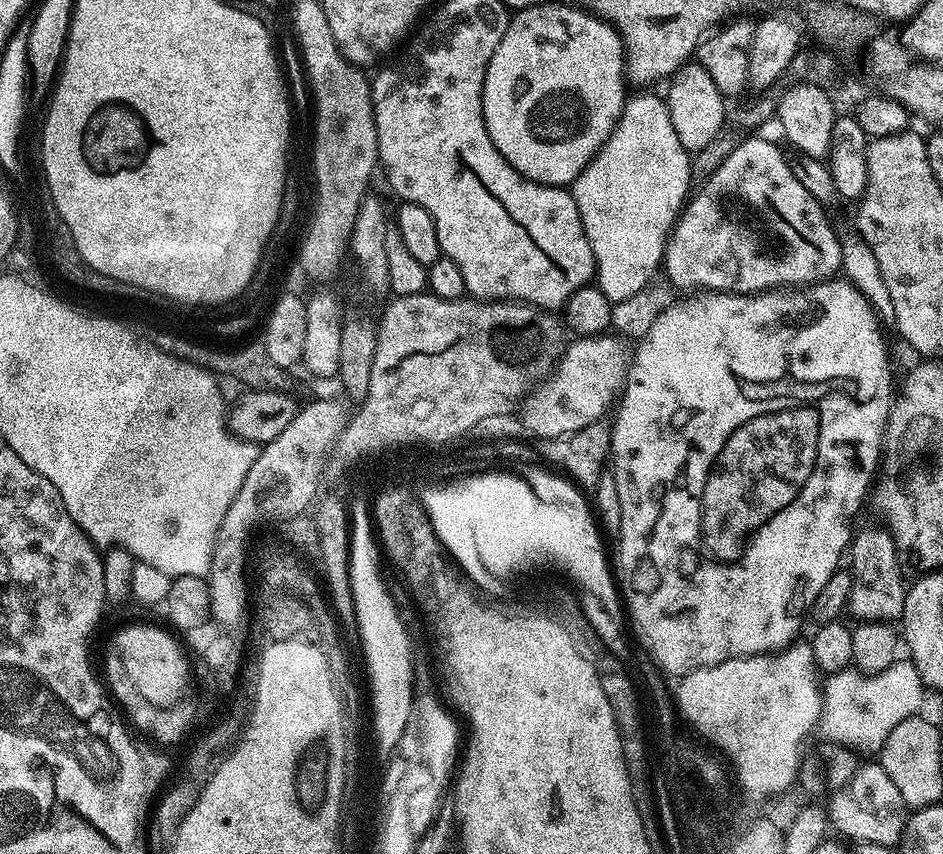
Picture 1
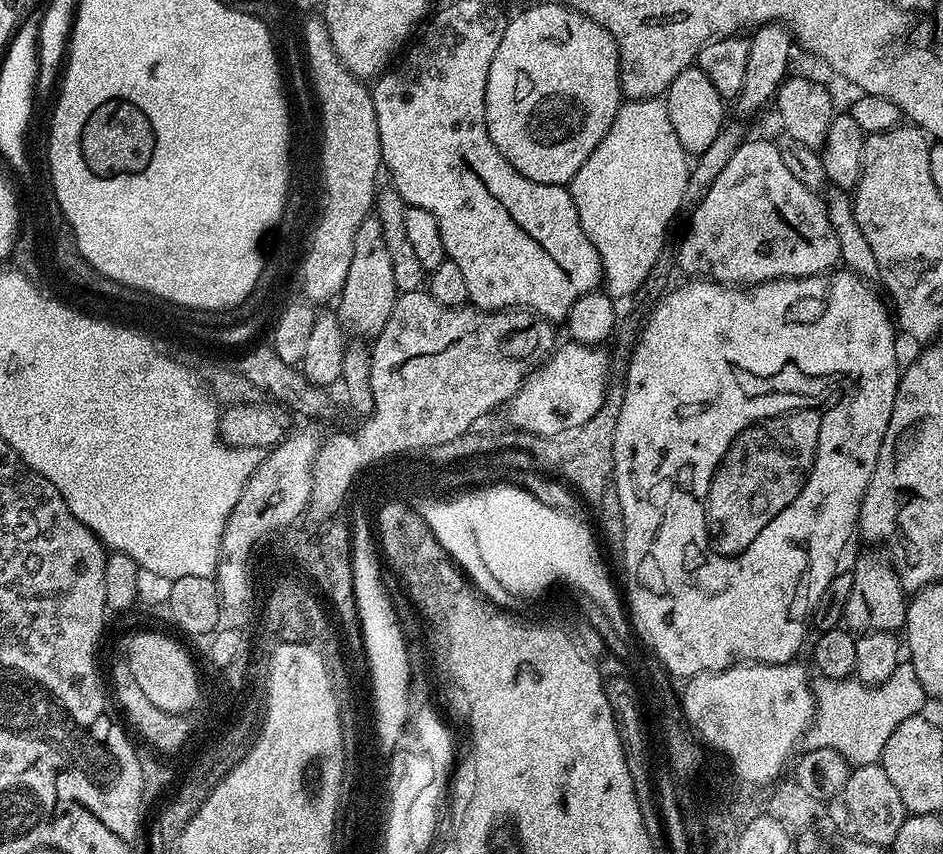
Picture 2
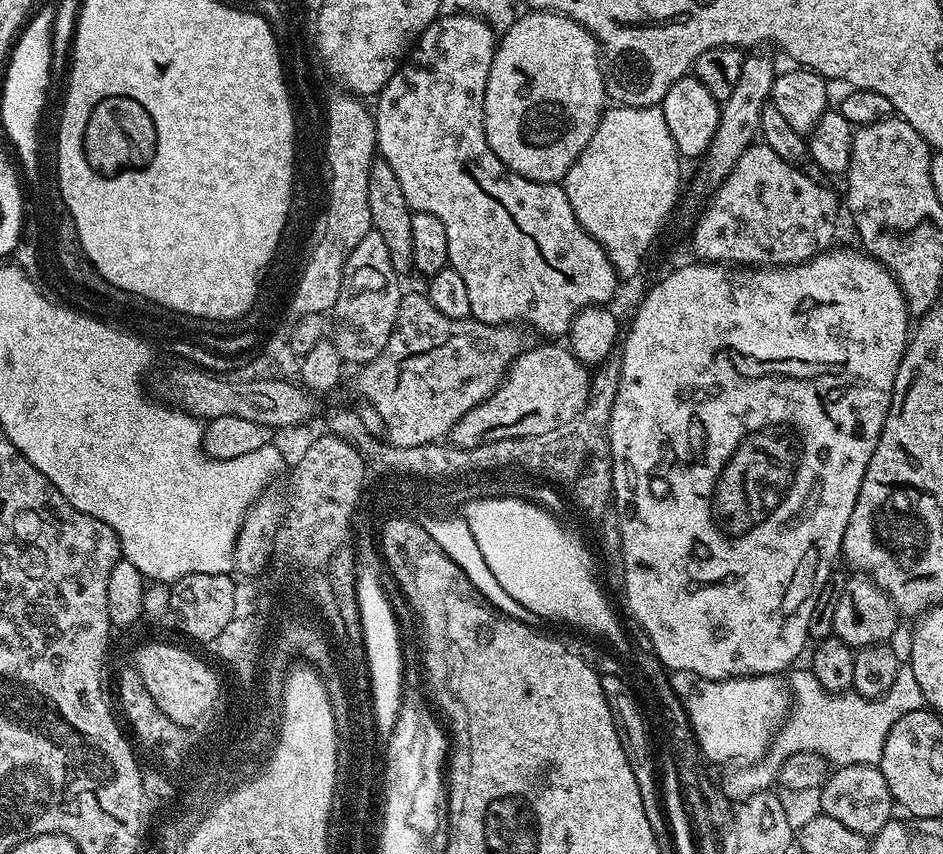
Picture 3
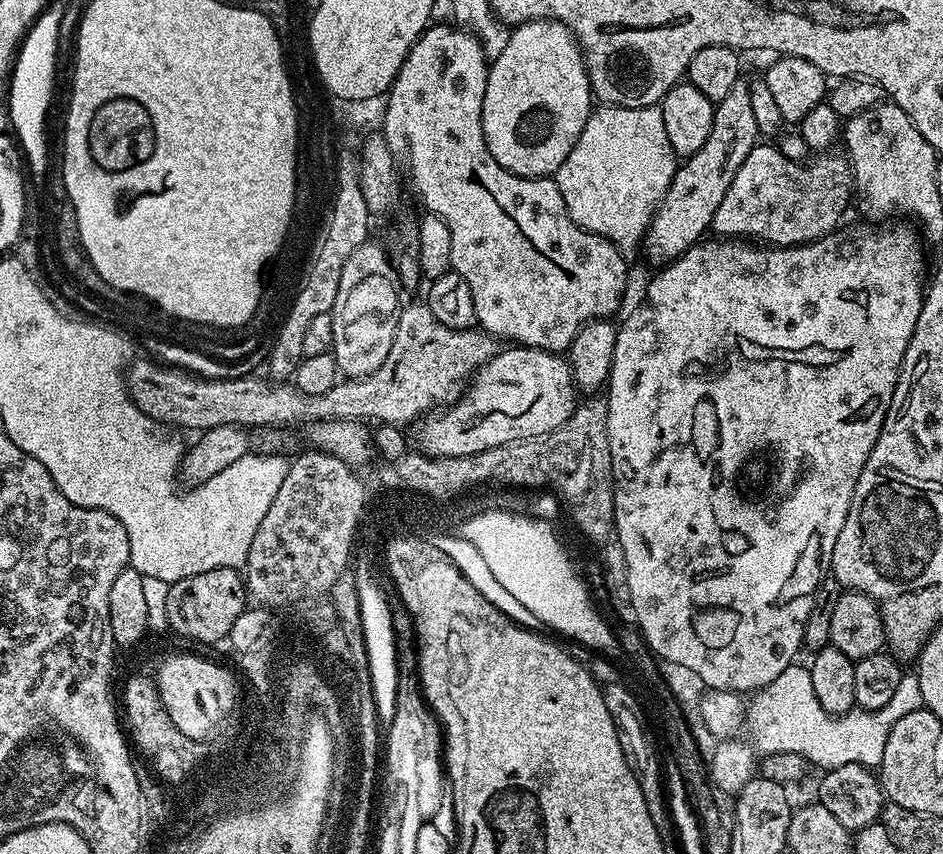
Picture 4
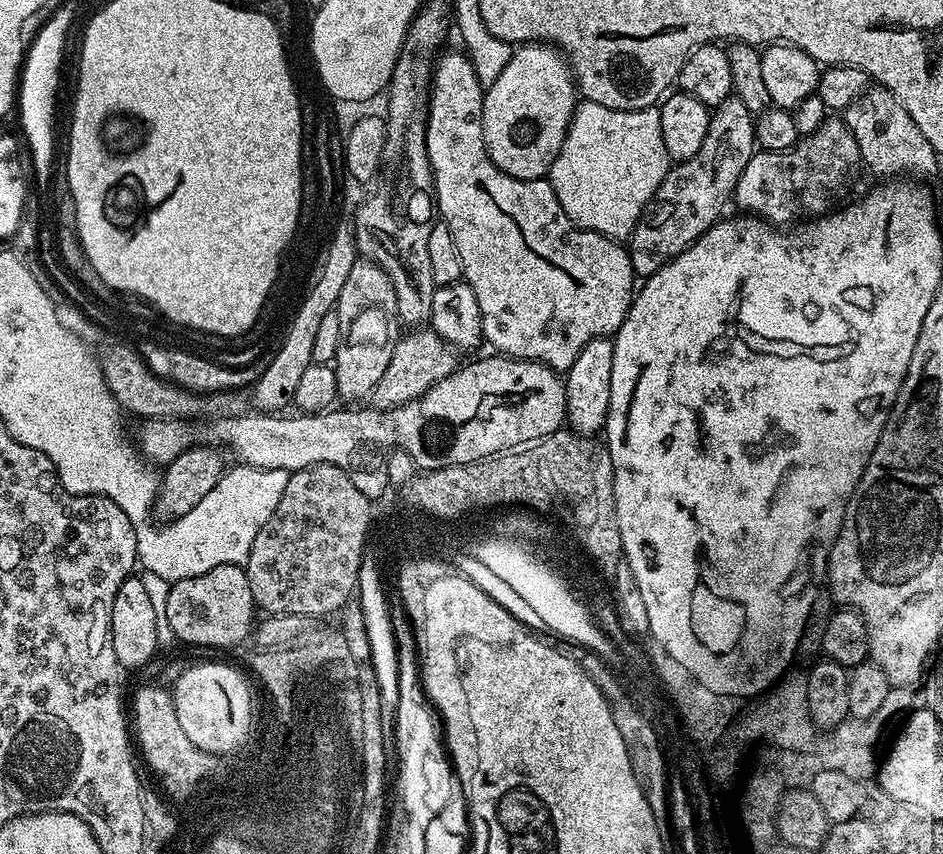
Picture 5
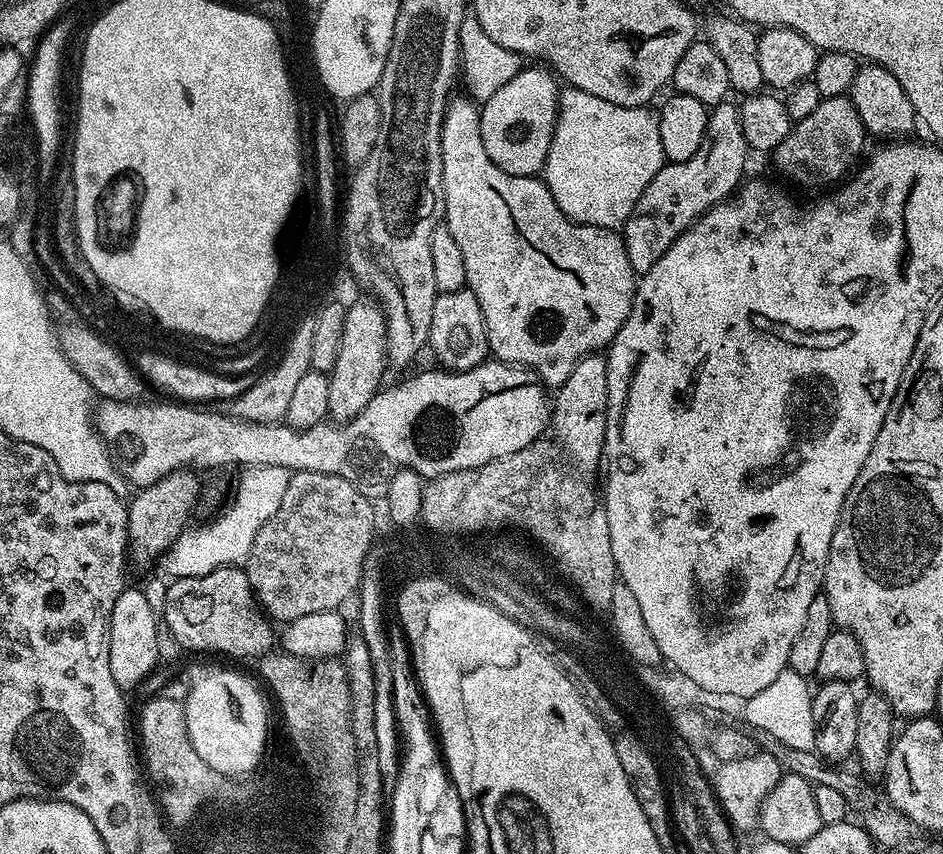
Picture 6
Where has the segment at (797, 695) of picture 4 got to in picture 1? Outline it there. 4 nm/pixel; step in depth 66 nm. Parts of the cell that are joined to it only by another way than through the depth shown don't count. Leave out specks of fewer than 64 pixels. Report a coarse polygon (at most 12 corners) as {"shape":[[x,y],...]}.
{"shape":[[901,658],[826,680],[827,739],[879,753],[926,685]]}

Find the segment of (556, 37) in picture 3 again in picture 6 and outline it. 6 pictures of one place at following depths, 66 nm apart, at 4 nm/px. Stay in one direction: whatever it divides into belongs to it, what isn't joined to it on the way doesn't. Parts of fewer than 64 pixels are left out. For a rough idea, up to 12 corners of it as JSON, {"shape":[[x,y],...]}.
{"shape":[[525,66],[483,101],[482,146],[506,174],[543,173],[561,89]]}

